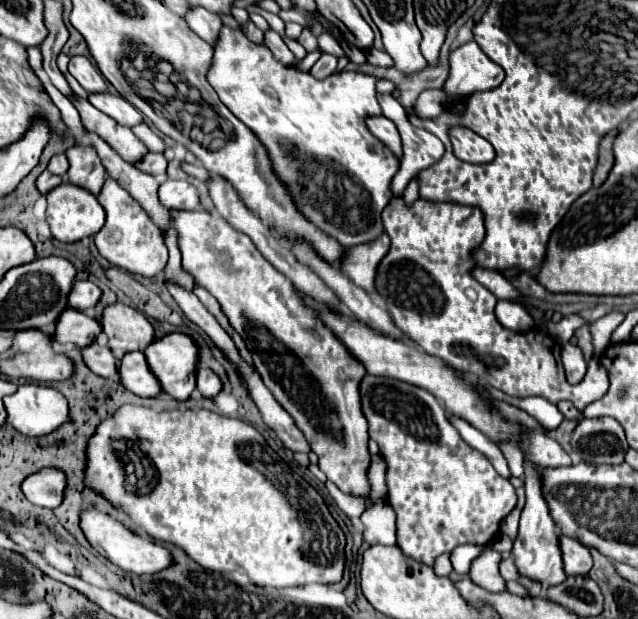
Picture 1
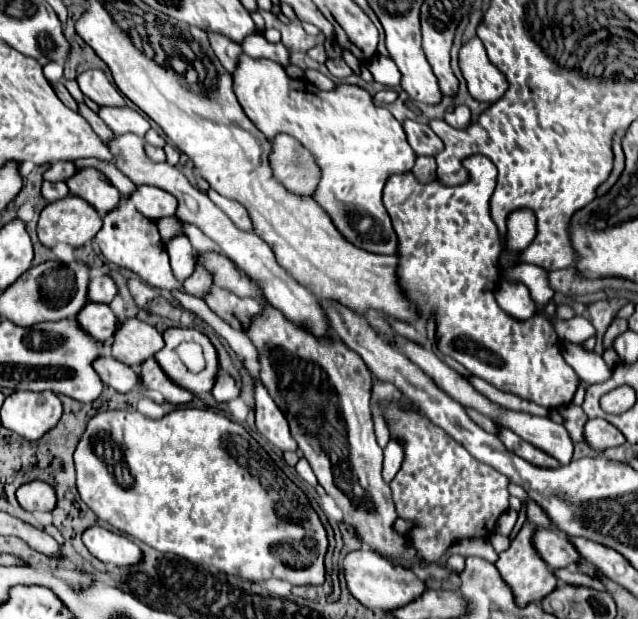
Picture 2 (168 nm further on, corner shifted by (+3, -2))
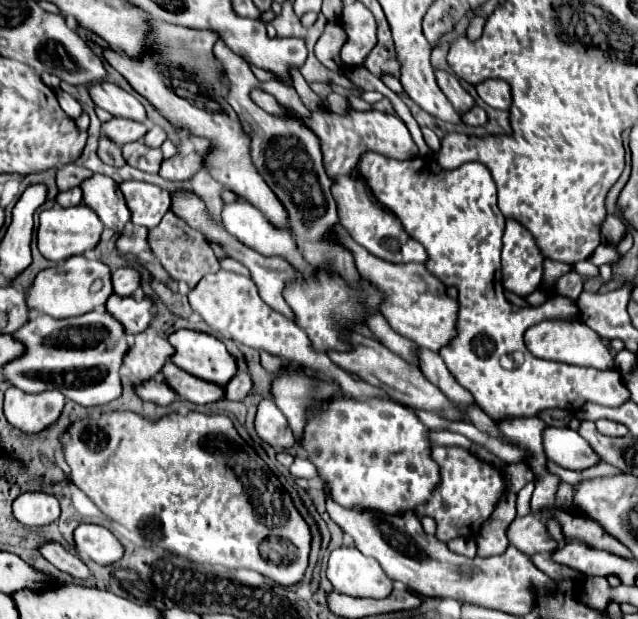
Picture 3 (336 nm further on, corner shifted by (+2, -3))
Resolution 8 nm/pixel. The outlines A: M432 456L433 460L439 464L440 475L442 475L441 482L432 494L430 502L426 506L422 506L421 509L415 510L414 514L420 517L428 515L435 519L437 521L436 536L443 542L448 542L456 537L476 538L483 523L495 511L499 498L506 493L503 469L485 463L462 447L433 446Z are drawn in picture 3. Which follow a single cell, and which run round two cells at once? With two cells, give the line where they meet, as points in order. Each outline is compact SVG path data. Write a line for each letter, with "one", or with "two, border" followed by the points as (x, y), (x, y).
A: one

